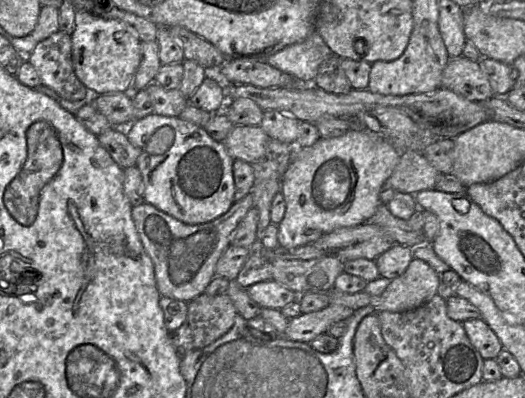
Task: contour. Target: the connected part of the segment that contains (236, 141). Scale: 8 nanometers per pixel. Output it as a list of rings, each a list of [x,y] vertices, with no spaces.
[[[234,126],[223,144],[234,159],[243,160],[251,165],[260,161],[266,153],[270,137],[261,126]]]

